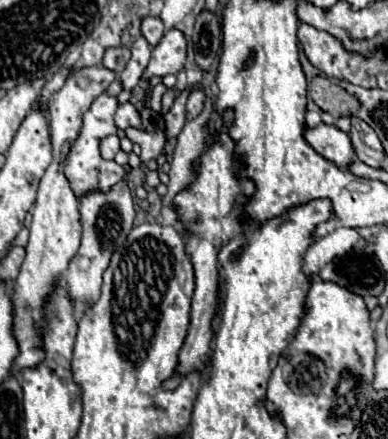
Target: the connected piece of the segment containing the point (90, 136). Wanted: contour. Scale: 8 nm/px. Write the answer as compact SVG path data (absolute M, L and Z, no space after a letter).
M103 92L101 96L95 98L95 102L91 104L89 112L83 118L81 134L75 140L75 144L71 146L71 150L67 154L67 164L65 164L65 174L67 174L67 178L71 182L71 188L75 190L77 196L83 196L87 190L95 190L95 188L107 192L113 184L117 184L125 176L123 166L119 166L113 160L105 160L101 156L101 152L99 152L101 140L107 138L109 134L115 134L117 132L117 126L115 126L115 120L113 120L113 114L115 114L117 106L119 106L117 98L115 96L109 96L107 92Z

